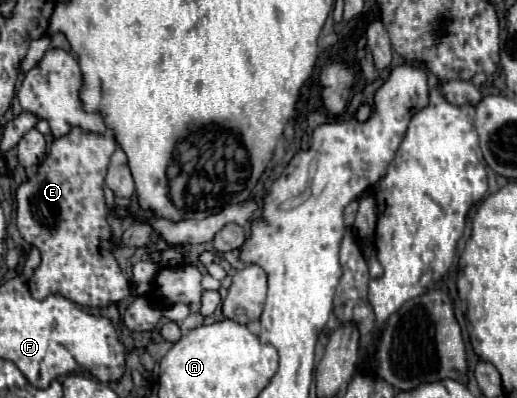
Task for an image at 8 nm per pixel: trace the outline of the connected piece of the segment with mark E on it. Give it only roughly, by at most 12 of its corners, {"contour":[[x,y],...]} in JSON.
{"contour":[[74,128],[16,190],[28,286],[130,296],[104,200],[114,138]]}

